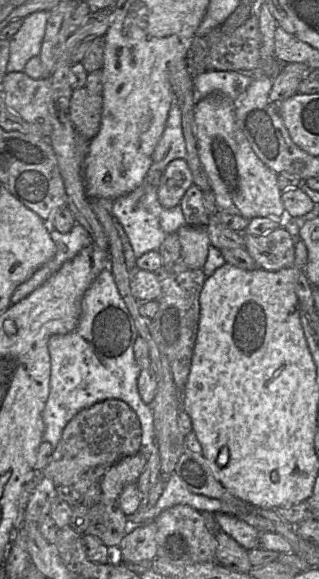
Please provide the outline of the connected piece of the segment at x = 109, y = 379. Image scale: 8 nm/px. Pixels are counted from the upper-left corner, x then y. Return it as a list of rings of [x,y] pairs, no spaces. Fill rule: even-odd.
[[[106,268],[84,294],[81,317],[77,328],[68,334],[53,335],[48,341],[51,376],[50,393],[42,413],[45,425],[44,442],[49,442],[56,447],[61,440],[63,430],[79,412],[107,399],[119,399],[127,403],[136,412],[142,428],[140,452],[147,459],[150,457],[155,445],[155,429],[151,406],[143,402],[137,387],[137,379],[142,370],[134,357],[134,343],[137,337],[139,337],[139,333],[135,322],[117,289],[111,270]]]

